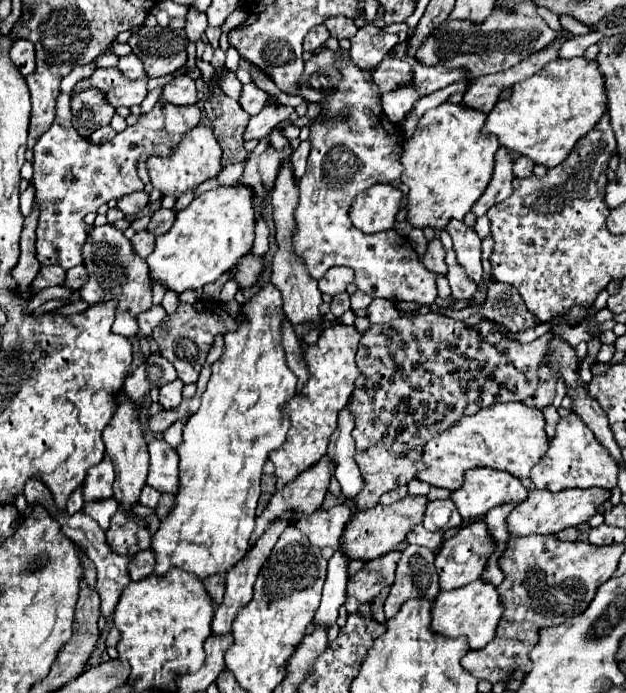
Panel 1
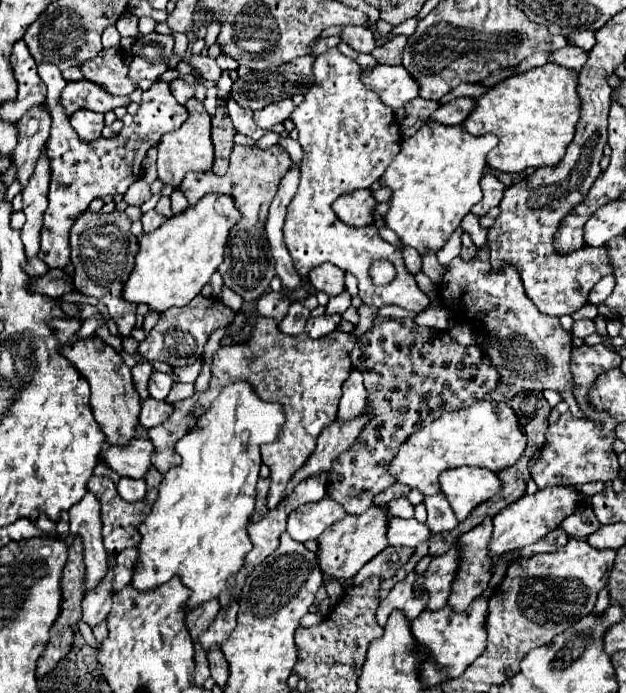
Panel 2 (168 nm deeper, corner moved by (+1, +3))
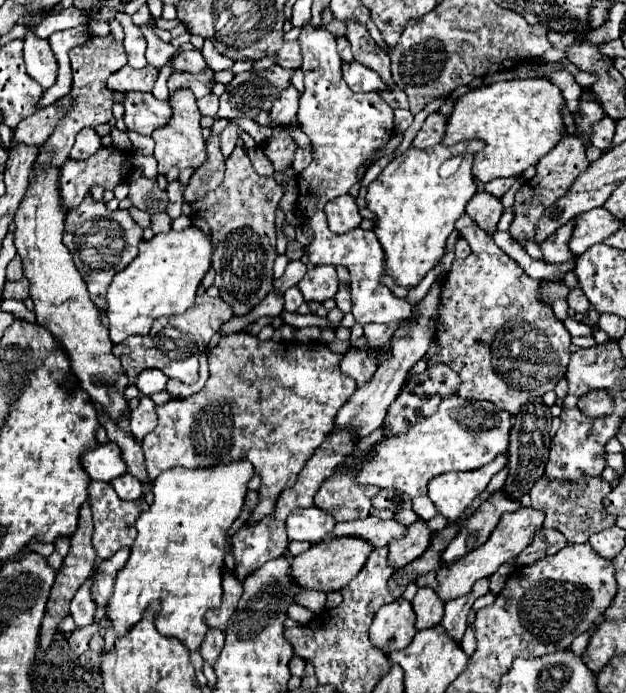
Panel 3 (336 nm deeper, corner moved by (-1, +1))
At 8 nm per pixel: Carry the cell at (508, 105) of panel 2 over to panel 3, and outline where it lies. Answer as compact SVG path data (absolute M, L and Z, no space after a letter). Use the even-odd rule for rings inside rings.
M528 78L494 82L456 98L454 110L446 120L442 144L452 146L472 138L484 142L484 150L478 150L472 162L472 174L478 182L486 184L494 178L518 176L526 168L536 166L538 160L562 140L562 132L566 130L560 116L562 104L562 92L550 80Z

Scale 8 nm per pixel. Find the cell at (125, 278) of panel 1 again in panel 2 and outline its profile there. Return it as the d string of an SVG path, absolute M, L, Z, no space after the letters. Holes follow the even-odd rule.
M84 212L78 216L70 232L76 290L86 296L98 298L108 308L108 314L116 322L122 336L130 336L132 328L136 326L136 304L124 300L122 296L124 284L134 270L134 258L138 252L138 238L130 232L130 224L132 222L124 212Z

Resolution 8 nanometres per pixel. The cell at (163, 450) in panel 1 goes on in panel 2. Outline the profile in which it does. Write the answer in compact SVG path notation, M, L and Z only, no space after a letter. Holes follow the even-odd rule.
M136 438L128 448L108 448L102 452L106 464L112 466L120 476L144 478L152 468L152 454L156 452L152 440Z

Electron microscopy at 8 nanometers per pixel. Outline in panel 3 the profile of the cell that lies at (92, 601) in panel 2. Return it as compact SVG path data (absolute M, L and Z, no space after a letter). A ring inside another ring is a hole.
M90 624L90 626L86 626L84 630L74 630L72 634L70 634L70 638L68 638L68 646L70 646L70 650L74 652L74 654L84 654L86 650L88 650L88 642L90 642L90 638L92 638L92 634L94 632L98 632L100 628L96 626L96 624Z

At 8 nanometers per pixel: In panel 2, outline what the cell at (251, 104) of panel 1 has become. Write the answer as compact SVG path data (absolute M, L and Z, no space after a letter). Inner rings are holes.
M234 98L228 100L228 114L230 114L232 122L234 122L234 128L240 134L246 134L246 136L250 136L254 140L264 136L264 132L256 132L258 128L256 128L256 124L252 120L252 110L250 108L242 108Z

